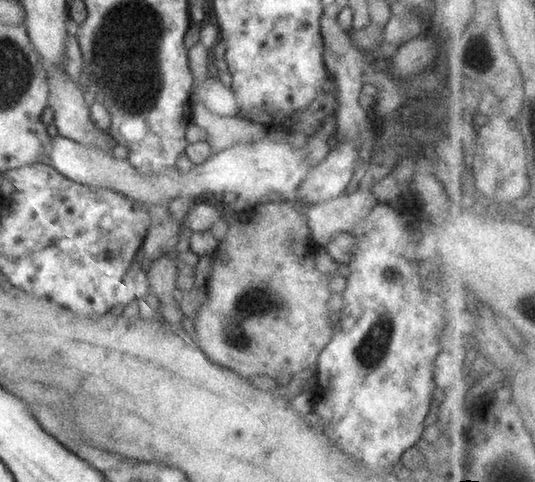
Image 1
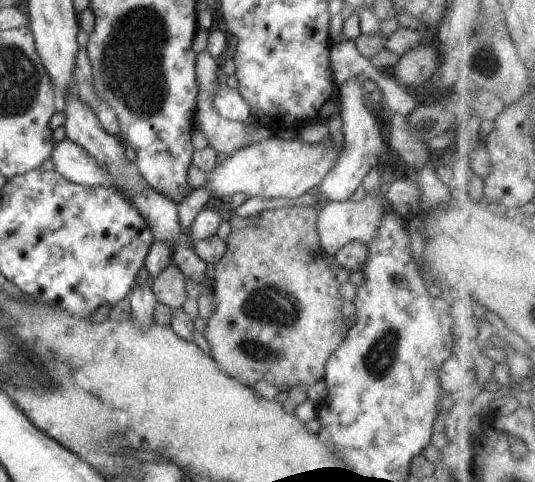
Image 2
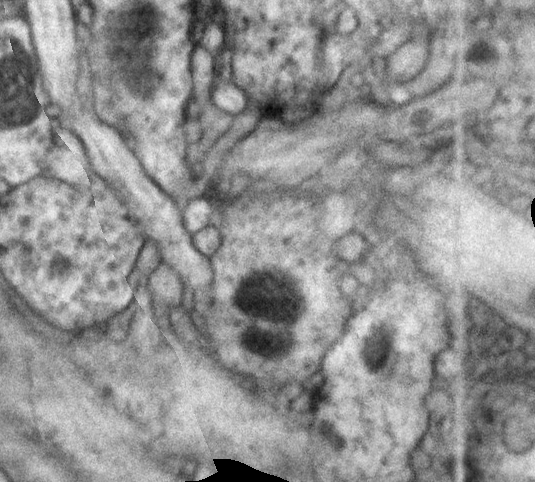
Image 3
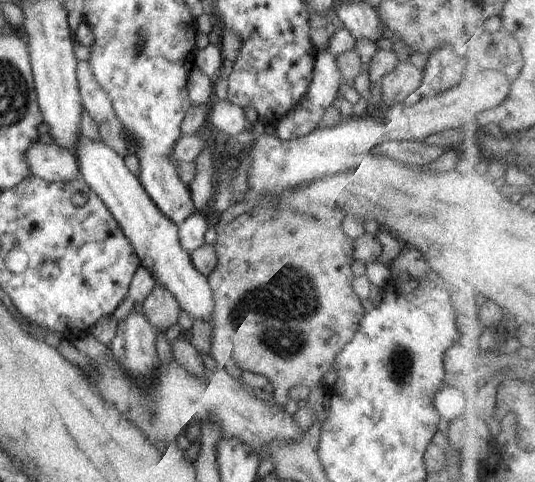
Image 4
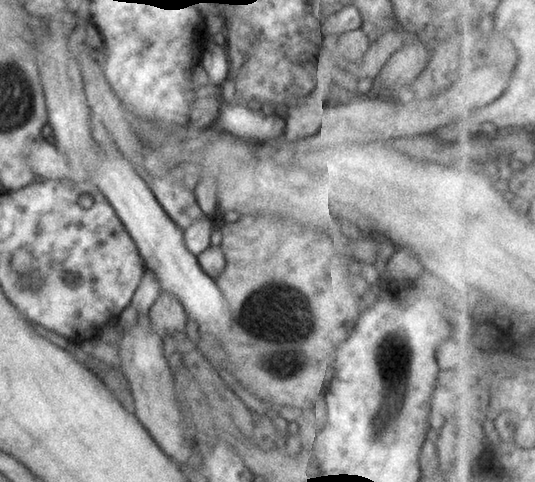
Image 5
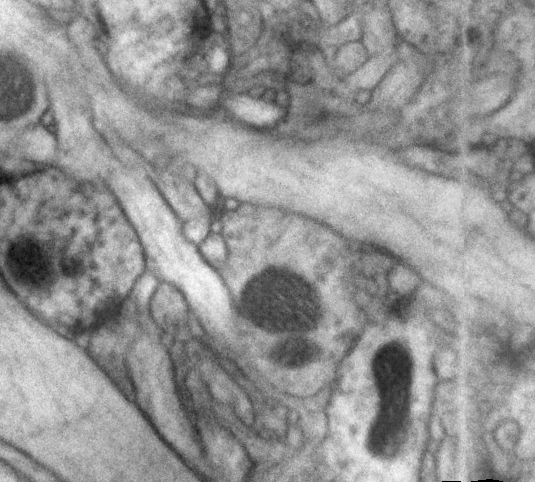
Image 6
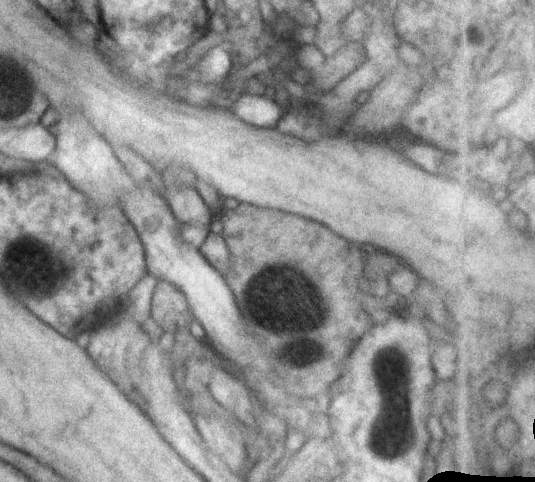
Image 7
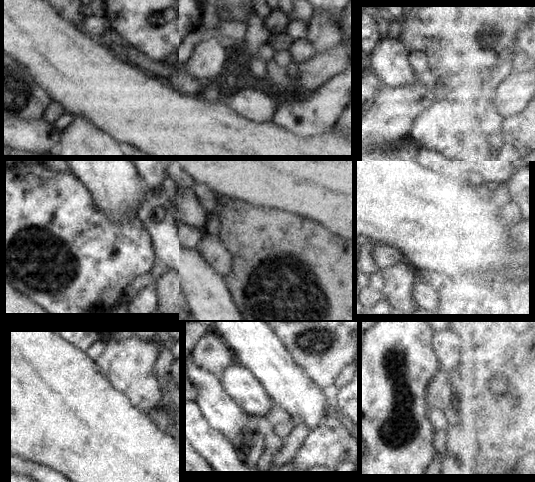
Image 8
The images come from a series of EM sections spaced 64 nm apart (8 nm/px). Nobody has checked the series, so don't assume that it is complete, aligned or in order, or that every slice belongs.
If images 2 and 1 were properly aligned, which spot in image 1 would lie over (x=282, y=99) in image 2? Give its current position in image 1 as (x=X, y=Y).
(x=275, y=93)

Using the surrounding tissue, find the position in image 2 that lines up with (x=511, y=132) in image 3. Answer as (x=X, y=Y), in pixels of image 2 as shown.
(x=515, y=141)

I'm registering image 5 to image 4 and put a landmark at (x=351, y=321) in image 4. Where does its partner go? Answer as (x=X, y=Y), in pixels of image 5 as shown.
(x=345, y=319)

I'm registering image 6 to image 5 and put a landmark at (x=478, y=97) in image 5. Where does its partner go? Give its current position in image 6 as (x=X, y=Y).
(x=477, y=109)

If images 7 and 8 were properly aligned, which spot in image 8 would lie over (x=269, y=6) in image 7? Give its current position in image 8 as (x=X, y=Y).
(x=262, y=0)

